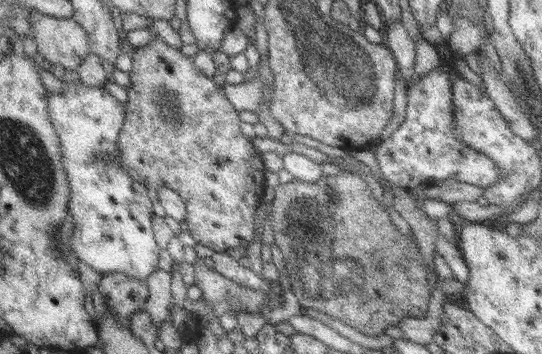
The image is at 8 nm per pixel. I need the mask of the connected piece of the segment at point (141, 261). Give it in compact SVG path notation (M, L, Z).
M63 82L62 91L57 94L47 94L45 97L46 111L48 121L52 124L56 137L59 143L60 163L62 169L66 174L68 182L69 198L67 203L67 214L70 215L72 222L72 231L70 231L70 237L68 237L68 245L70 245L70 251L74 253L76 260L81 261L84 265L87 265L91 270L97 272L101 277L108 274L120 273L132 280L138 280L138 282L145 282L146 278L156 271L158 263L158 252L154 236L151 230L151 202L146 194L146 188L137 181L134 181L126 173L124 168L121 168L116 162L111 160L111 156L117 153L117 141L116 138L119 134L119 129L122 127L124 121L124 106L118 102L112 95L106 93L103 88L94 88L82 85L80 82Z

